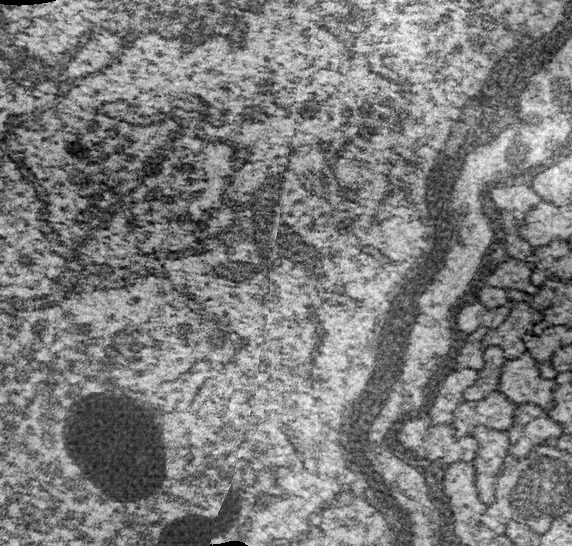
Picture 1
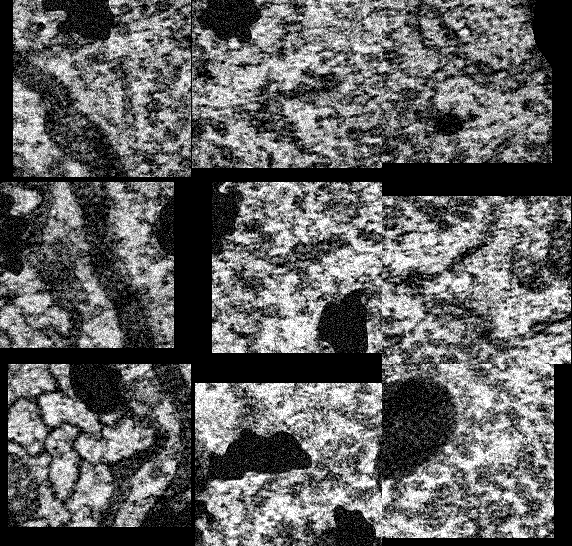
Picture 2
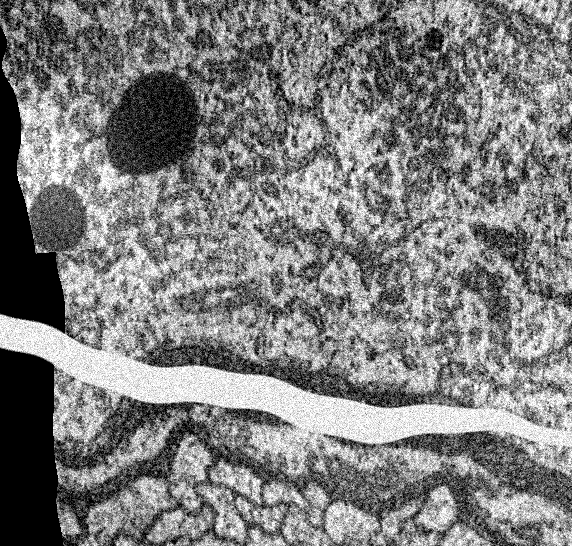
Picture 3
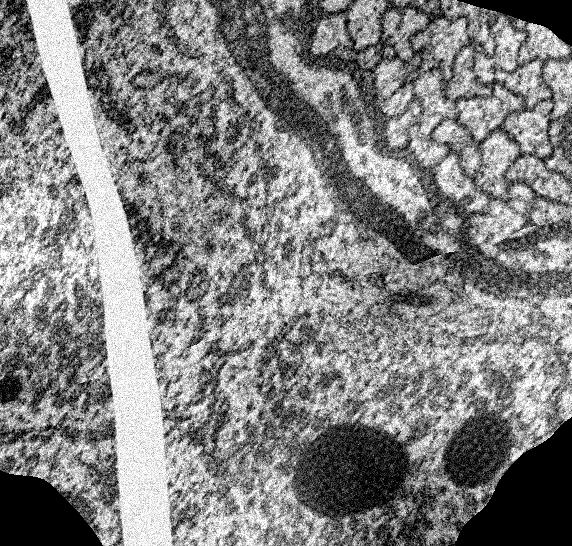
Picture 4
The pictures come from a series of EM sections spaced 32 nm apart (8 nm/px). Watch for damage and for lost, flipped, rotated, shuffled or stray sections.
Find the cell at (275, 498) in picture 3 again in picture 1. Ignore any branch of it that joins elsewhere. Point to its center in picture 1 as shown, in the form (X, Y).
(470, 357)

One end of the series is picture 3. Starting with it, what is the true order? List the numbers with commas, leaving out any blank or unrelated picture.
3, 2, 4, 1

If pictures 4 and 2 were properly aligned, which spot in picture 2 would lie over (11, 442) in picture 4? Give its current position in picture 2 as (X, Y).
(514, 138)

